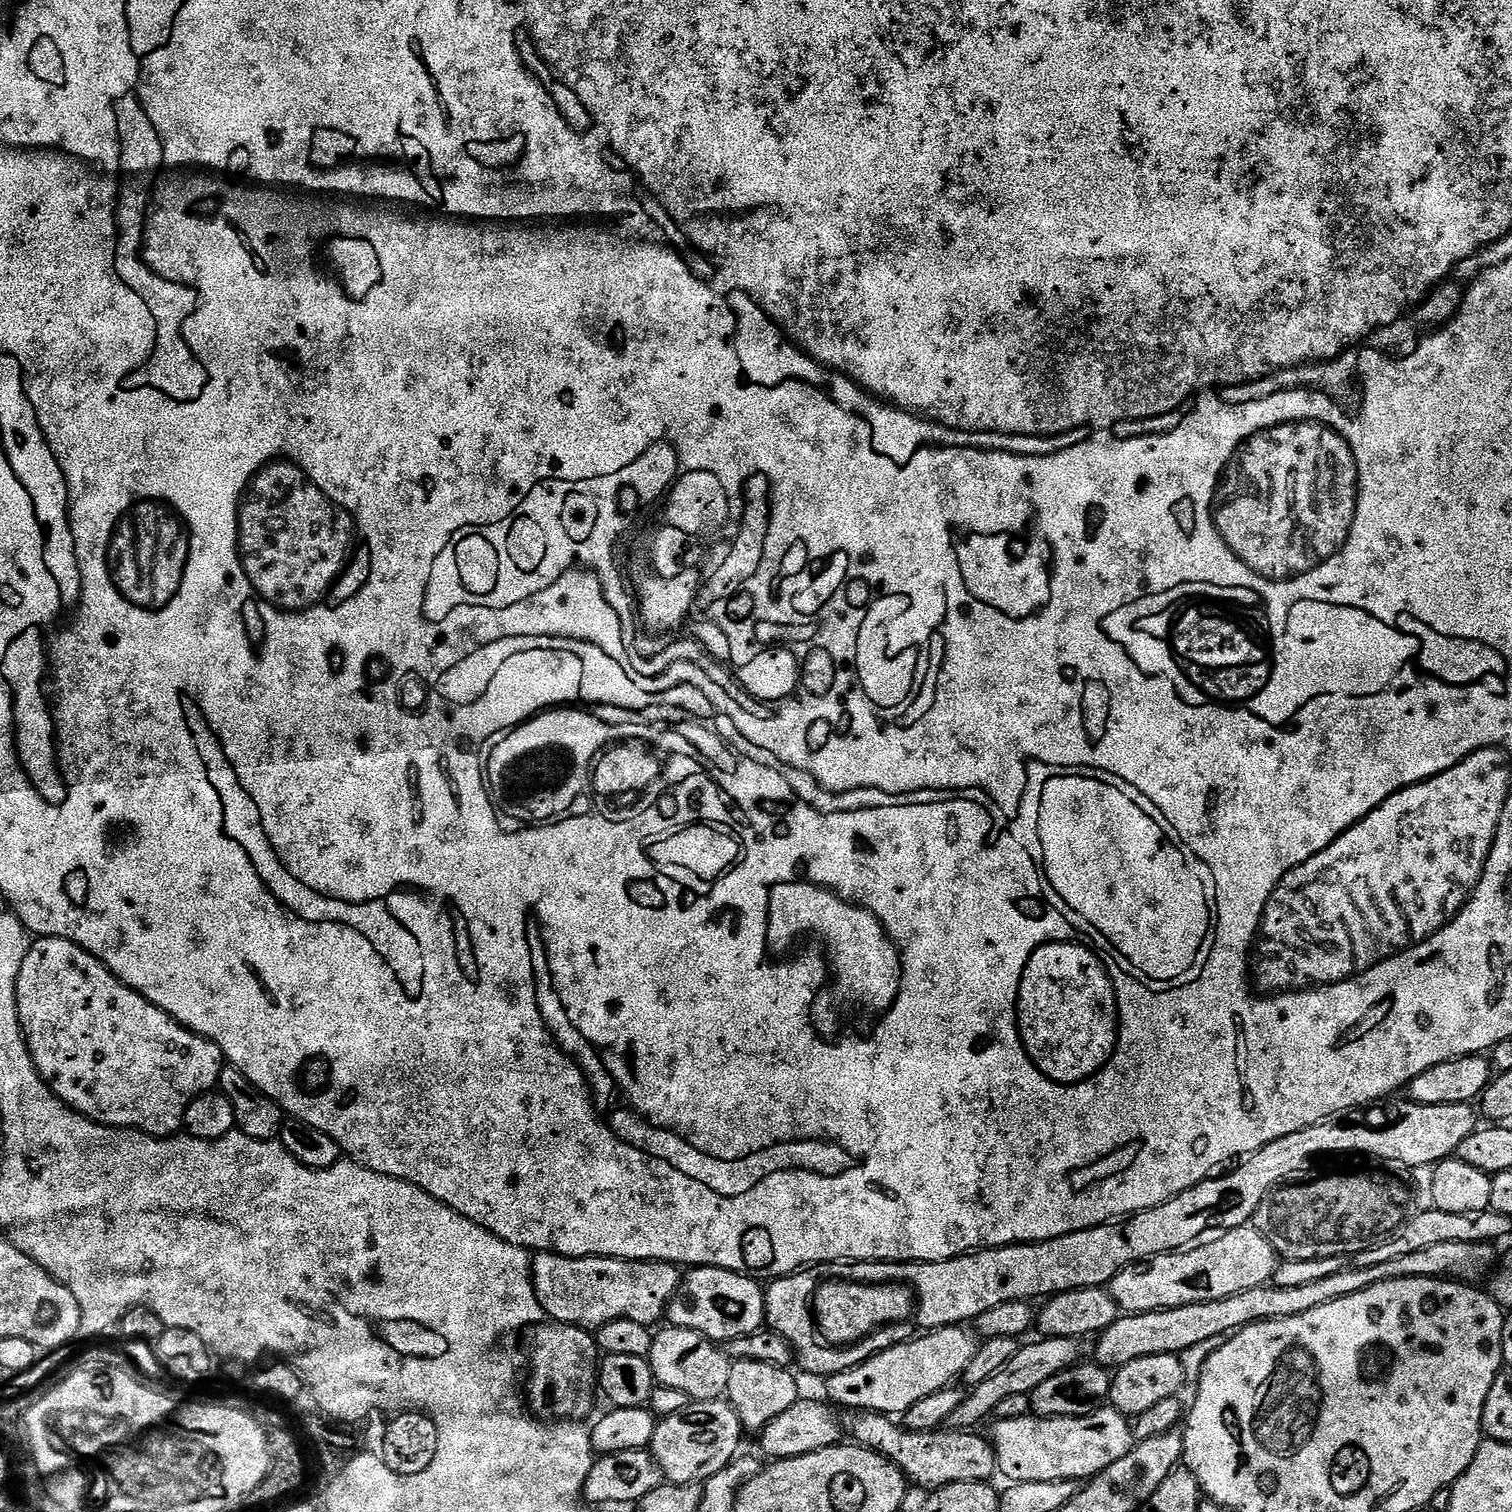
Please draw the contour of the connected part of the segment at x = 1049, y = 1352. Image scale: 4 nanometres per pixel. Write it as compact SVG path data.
M1036 1338L1033 1344L1025 1343L1014 1359L1009 1362L994 1378L982 1382L978 1387L971 1389L967 1393L962 1406L950 1414L947 1427L952 1430L976 1430L980 1423L987 1416L991 1417L995 1413L997 1406L1005 1398L1011 1398L1014 1394L1031 1394L1035 1388L1042 1386L1046 1378L1054 1378L1054 1374L1062 1374L1068 1368L1075 1368L1081 1363L1084 1352L1083 1343L1074 1338Z

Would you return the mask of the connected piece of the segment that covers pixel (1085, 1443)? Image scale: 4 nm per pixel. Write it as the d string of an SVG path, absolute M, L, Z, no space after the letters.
M1111 1406L1102 1407L1094 1414L1078 1418L1042 1418L1029 1414L1022 1418L996 1420L993 1425L990 1443L996 1452L996 1467L999 1475L1004 1475L1005 1481L1013 1484L1063 1480L1087 1482L1092 1477L1099 1476L1102 1470L1114 1466L1118 1458L1126 1458L1126 1454L1130 1454L1134 1447L1129 1417L1123 1416L1117 1408Z

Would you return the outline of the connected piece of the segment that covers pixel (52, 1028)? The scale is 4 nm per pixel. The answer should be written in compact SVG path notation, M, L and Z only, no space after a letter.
M46 936L37 939L31 945L22 962L22 970L18 970L16 983L16 1005L20 1015L20 1027L24 1029L24 1039L28 1041L28 1049L32 1052L32 1061L40 1071L40 1077L50 1086L50 1090L63 1104L73 1108L95 1124L107 1124L110 1128L133 1128L136 1132L144 1132L147 1136L175 1136L184 1127L184 1115L194 1102L194 1098L211 1092L219 1085L220 1072L226 1066L222 1050L205 1036L198 1036L189 1028L183 1028L170 1014L166 1014L158 1006L154 1006L142 994L128 988L98 958L94 958L86 950L79 948L74 942L63 940L57 936Z

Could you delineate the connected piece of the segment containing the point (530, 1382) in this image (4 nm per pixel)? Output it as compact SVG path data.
M545 1322L531 1333L532 1373L526 1376L526 1404L537 1417L552 1422L584 1422L598 1400L598 1365L602 1353L587 1328Z

